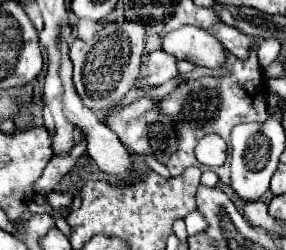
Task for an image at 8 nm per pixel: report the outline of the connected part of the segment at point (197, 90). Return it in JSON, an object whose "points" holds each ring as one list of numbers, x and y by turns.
{"points":[[253,38,251,56,247,60,241,60,241,58,235,58,233,54,227,54,227,62,223,68,231,70,233,72,231,76,225,76,225,78,205,76,205,78,197,78,197,80,187,80,187,82,179,84,169,96,165,96,159,102,159,110,163,114,169,114,179,130,177,152,167,162,171,176,181,176,185,172,185,168,189,168,189,166,199,166,201,170,207,168,207,166,197,162,195,152,193,152,197,142,203,136,215,132,223,140,229,142,233,126,237,126,241,122,265,122,265,118,269,118,267,106,265,106,263,76,261,76,259,62,257,62,259,42,261,42,259,38]]}

